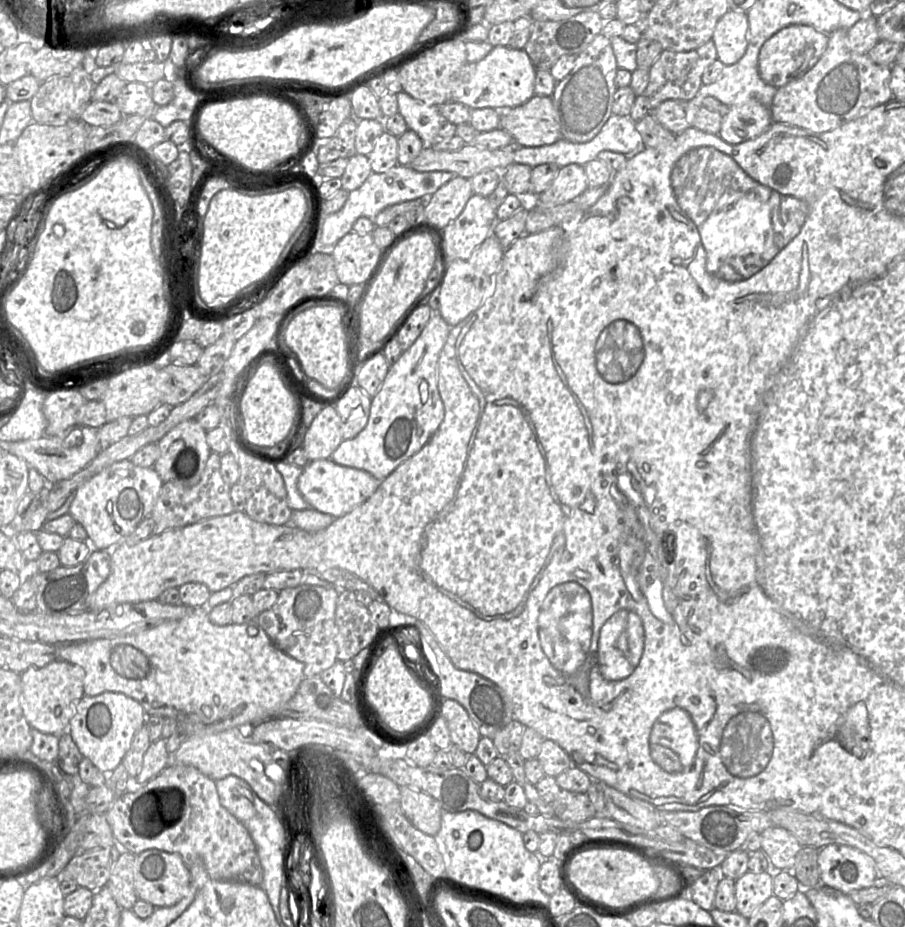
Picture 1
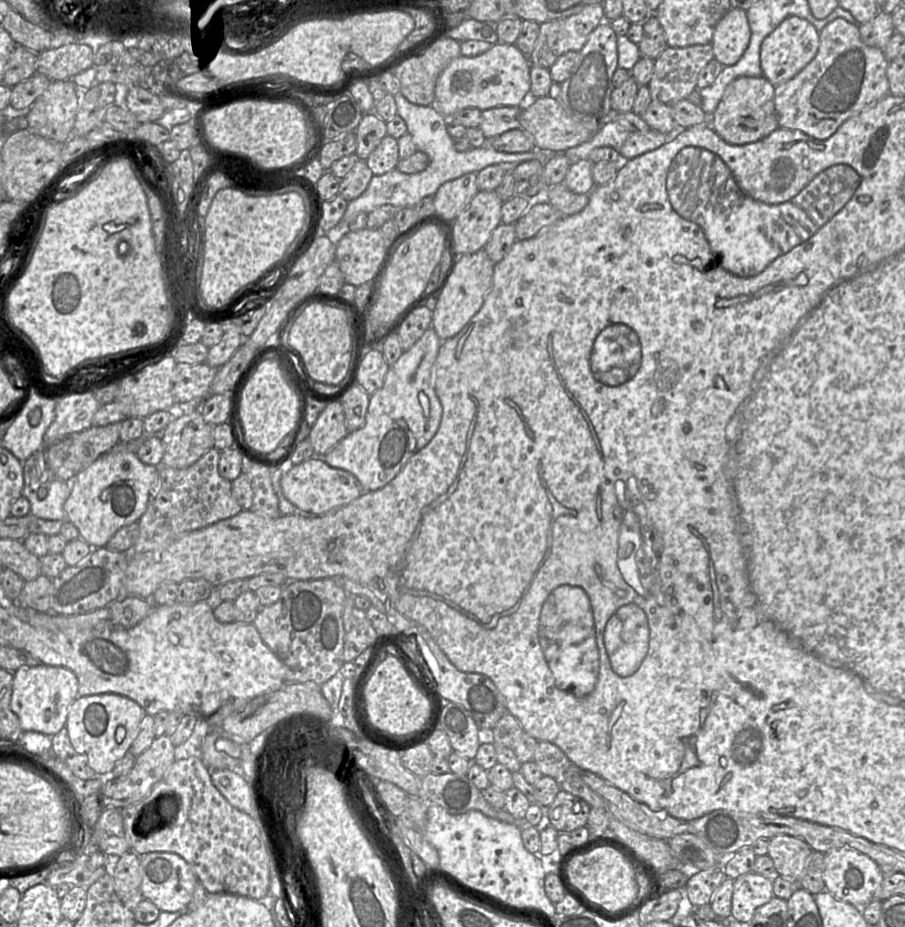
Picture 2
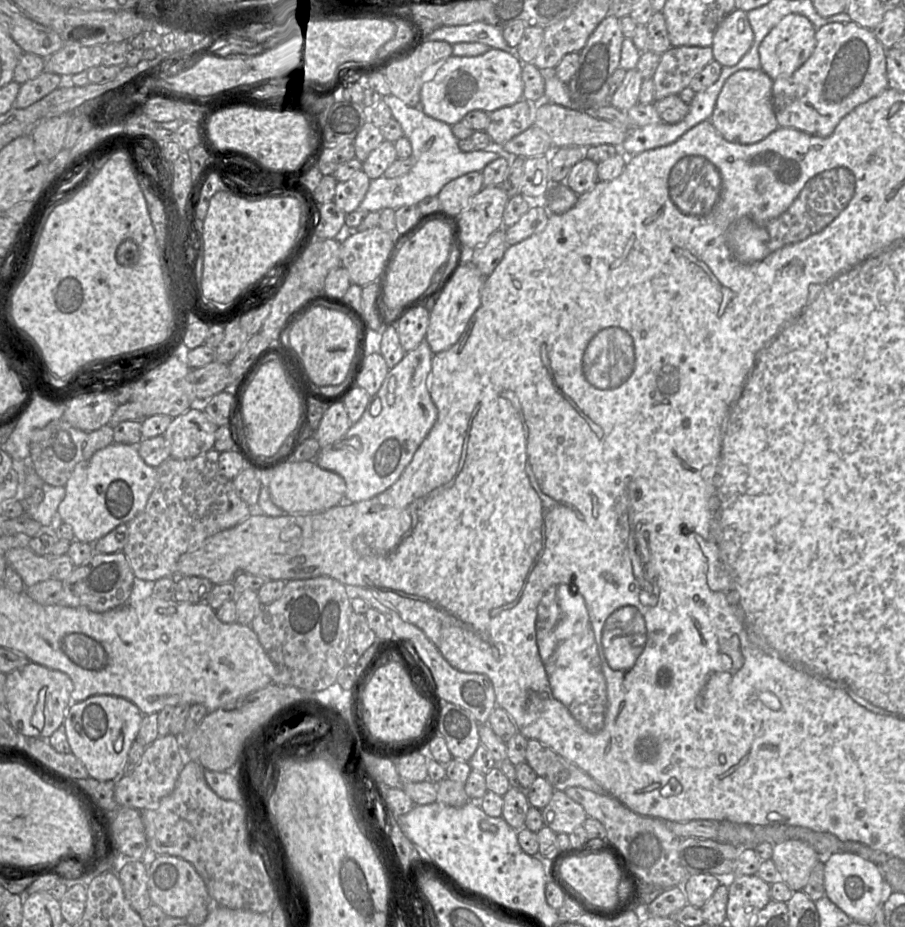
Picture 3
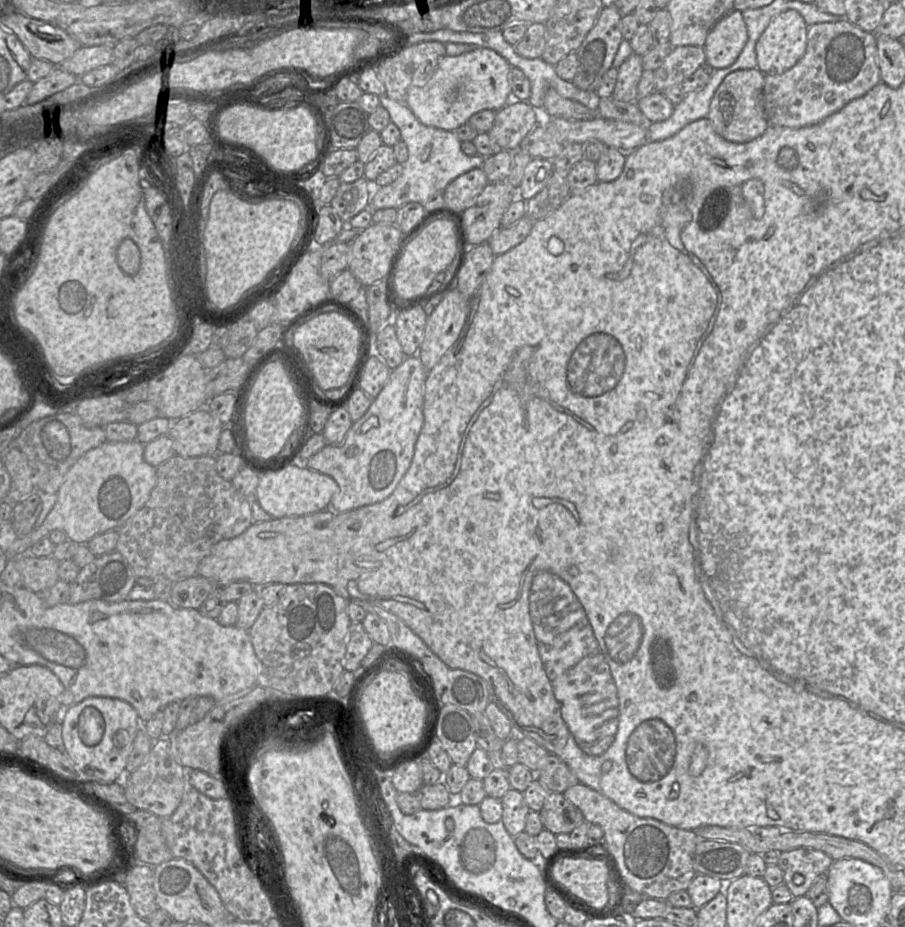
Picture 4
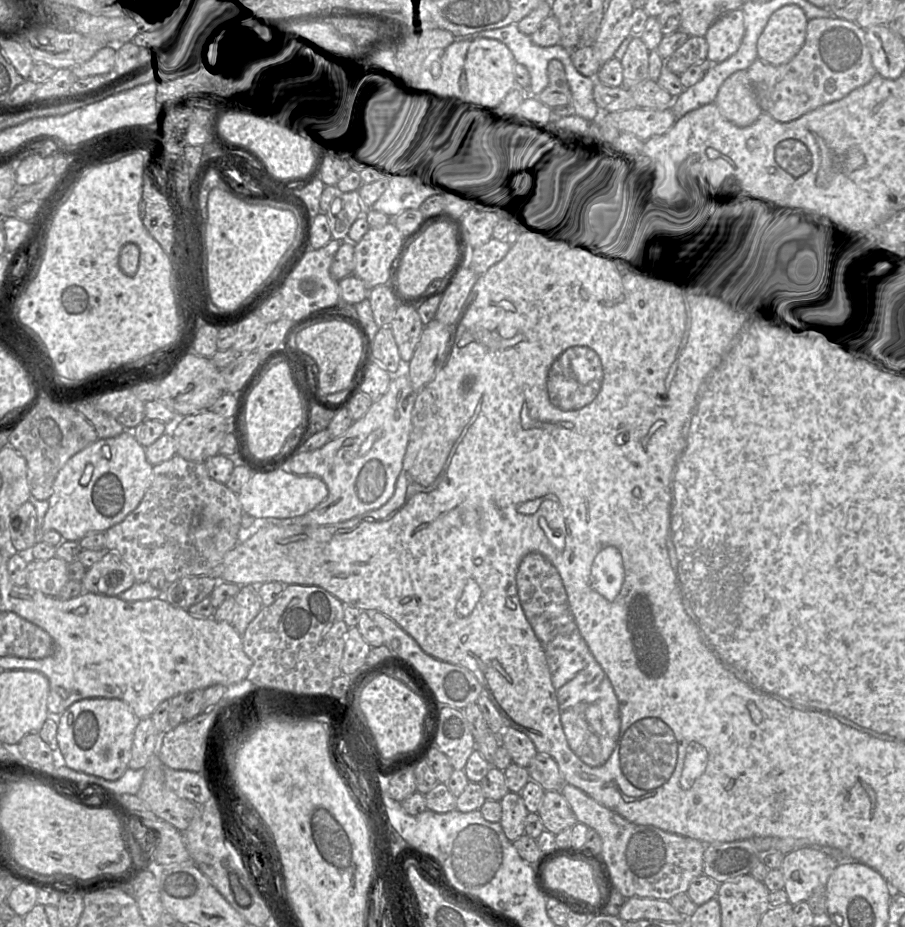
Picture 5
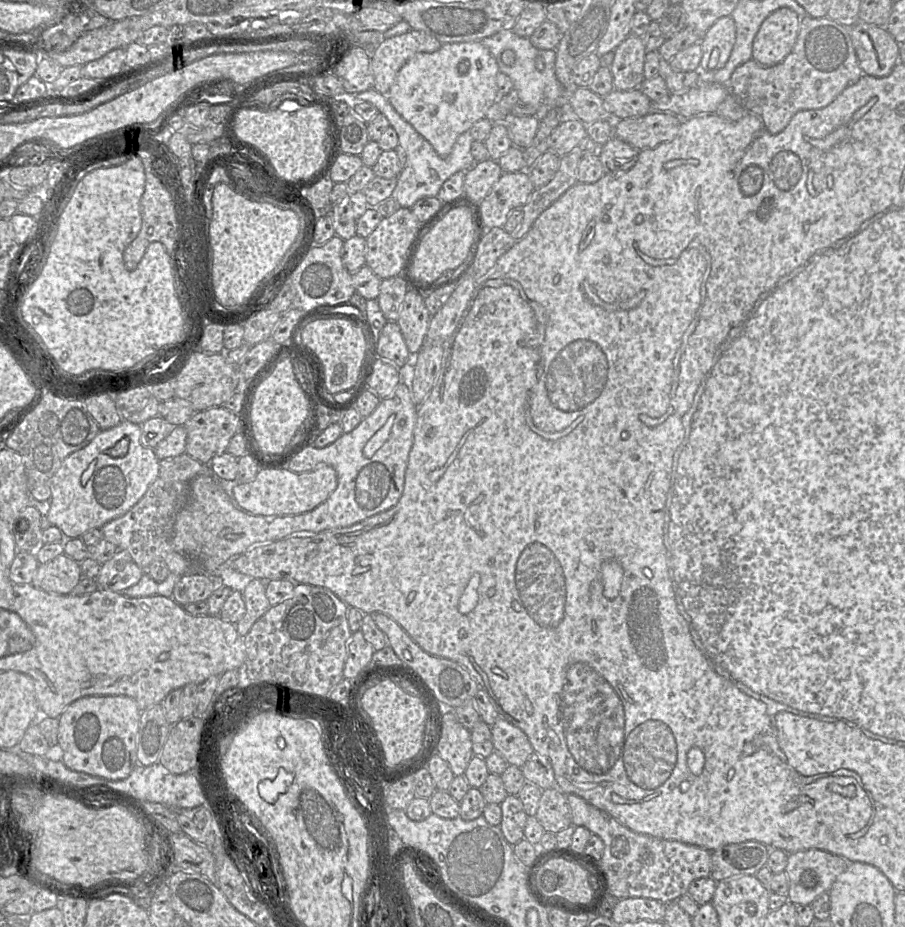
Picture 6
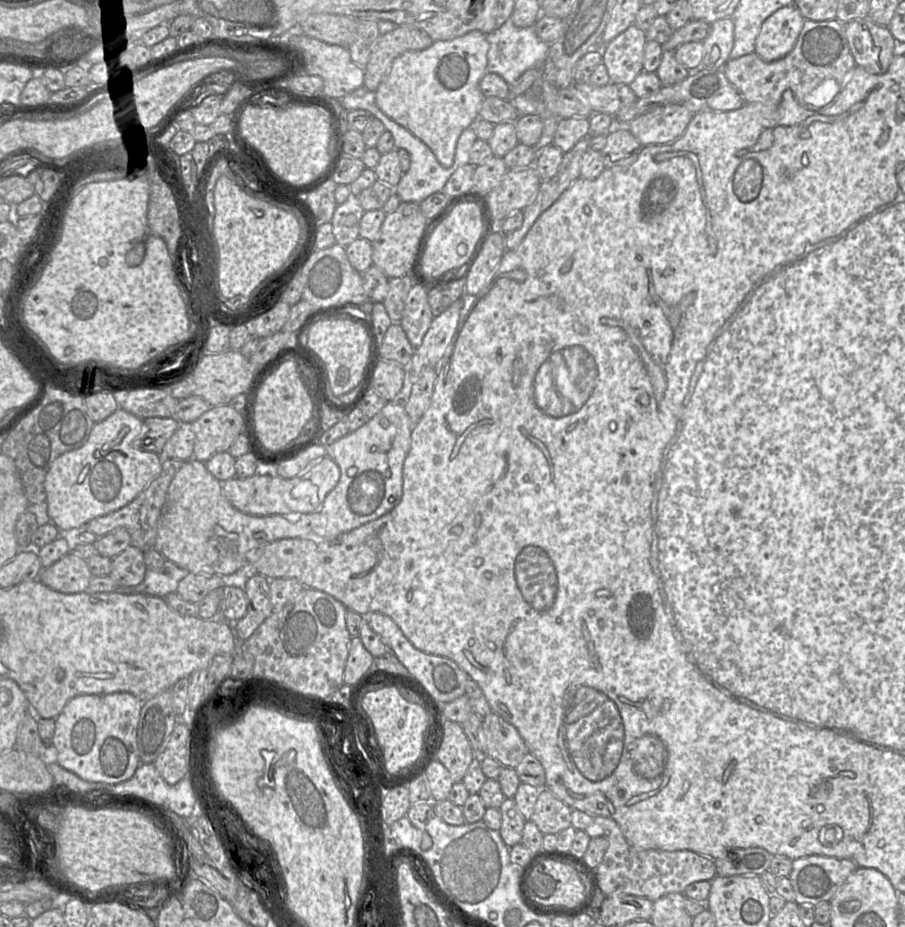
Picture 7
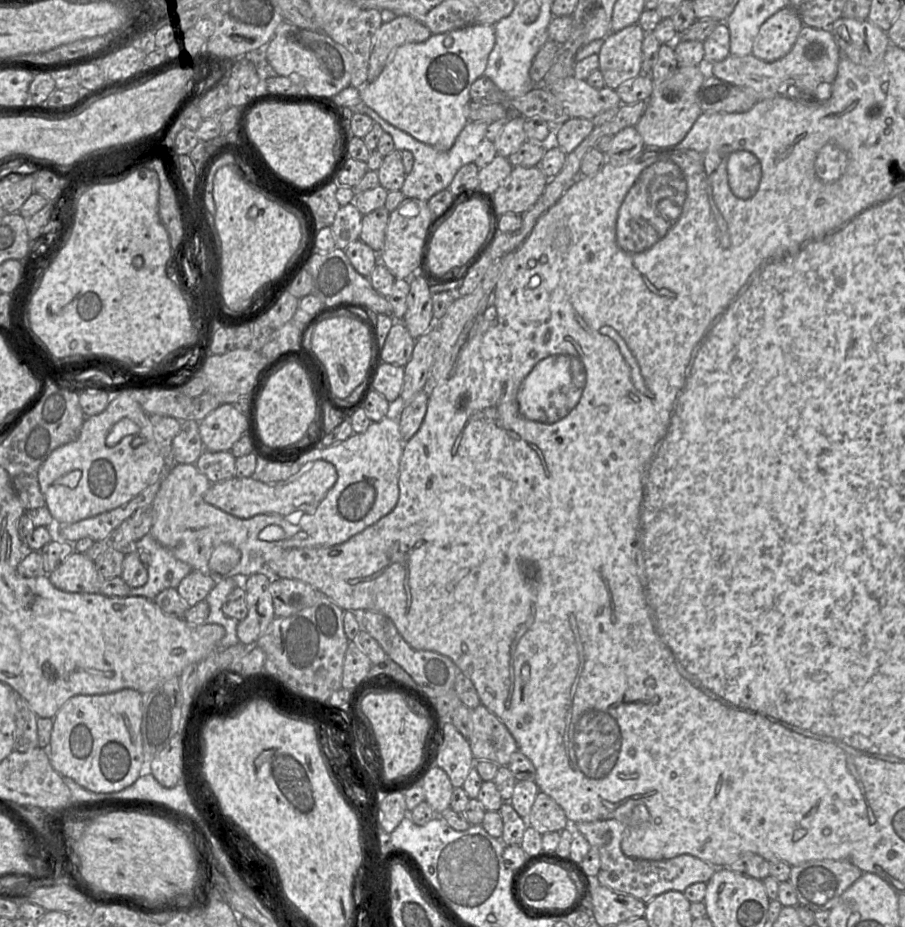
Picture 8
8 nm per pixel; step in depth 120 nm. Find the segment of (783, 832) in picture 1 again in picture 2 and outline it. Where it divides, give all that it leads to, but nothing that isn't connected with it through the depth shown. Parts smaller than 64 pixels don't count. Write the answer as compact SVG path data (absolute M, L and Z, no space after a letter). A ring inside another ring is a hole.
M780 834L769 840L767 855L773 860L775 869L779 876L782 876L789 881L800 882L805 875L812 852L813 850L803 839L786 834Z

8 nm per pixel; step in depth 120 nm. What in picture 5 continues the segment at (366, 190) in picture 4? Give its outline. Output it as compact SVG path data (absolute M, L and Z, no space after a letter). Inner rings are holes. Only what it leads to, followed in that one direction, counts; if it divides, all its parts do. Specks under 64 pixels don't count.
M358 190L342 193L335 197L328 209L332 239L347 239L349 229L361 213L367 213Z

